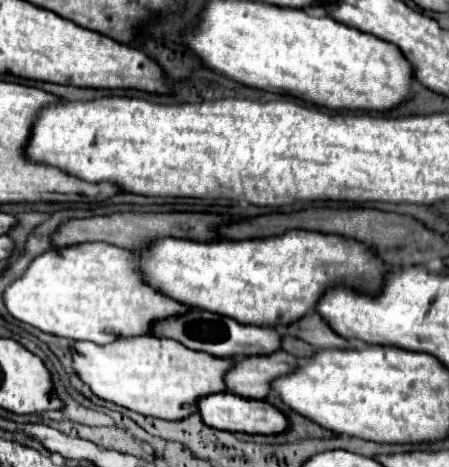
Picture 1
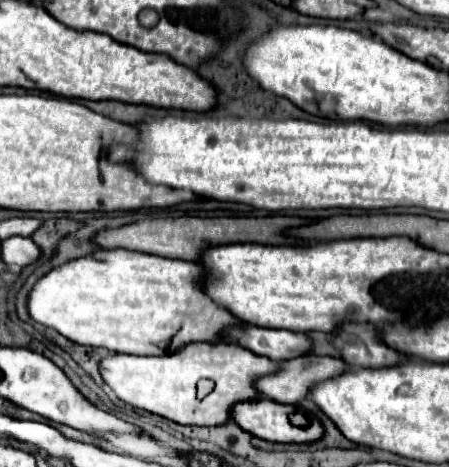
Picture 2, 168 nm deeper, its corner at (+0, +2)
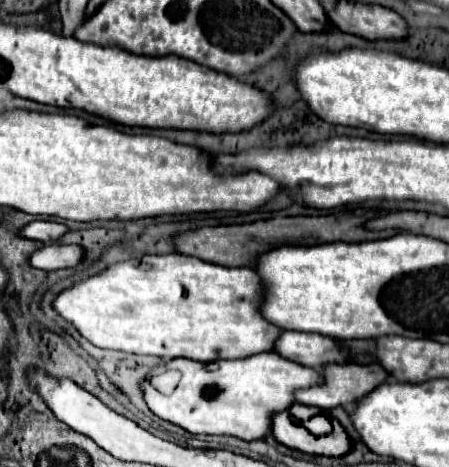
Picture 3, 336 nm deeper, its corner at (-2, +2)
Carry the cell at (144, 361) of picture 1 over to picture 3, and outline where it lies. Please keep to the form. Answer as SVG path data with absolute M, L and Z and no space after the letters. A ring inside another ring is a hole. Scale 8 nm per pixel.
M275 351L257 353L245 359L219 359L217 371L211 363L201 363L193 359L169 359L161 361L155 369L151 369L149 377L141 381L139 387L147 407L157 417L175 423L195 435L233 435L247 441L263 439L265 435L269 435L271 415L289 409L295 403L295 389L319 383L319 373L315 369L287 361ZM169 369L177 369L181 373L181 379L173 393L165 395L151 385L149 377L165 373Z

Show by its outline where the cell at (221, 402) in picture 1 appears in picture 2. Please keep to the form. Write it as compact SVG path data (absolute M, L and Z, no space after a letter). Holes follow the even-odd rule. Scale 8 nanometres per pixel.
M271 399L243 401L233 407L233 421L251 435L273 443L313 443L323 437L323 425L311 417L309 427L293 427L289 413L297 411L295 405L283 405Z

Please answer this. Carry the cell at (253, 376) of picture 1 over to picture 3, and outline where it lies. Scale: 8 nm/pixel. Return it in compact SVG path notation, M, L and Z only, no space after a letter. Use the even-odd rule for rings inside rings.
M345 361L345 363L327 363L321 367L321 377L323 381L321 383L315 383L307 389L299 389L295 391L295 401L297 403L303 403L303 405L313 405L313 407L319 407L319 409L331 409L331 407L347 407L351 405L351 401L359 399L361 395L369 393L371 389L375 389L375 385L383 383L389 375L383 367L379 365L359 365L359 363L351 363L351 361Z

